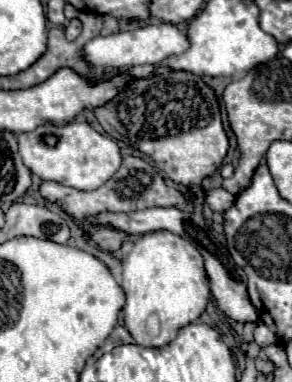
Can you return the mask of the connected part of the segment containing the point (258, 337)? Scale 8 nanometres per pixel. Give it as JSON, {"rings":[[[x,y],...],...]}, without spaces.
{"rings":[[[258,324],[256,330],[254,330],[254,342],[264,348],[264,346],[270,346],[270,344],[276,344],[276,336],[272,334],[272,330],[264,324]]]}

